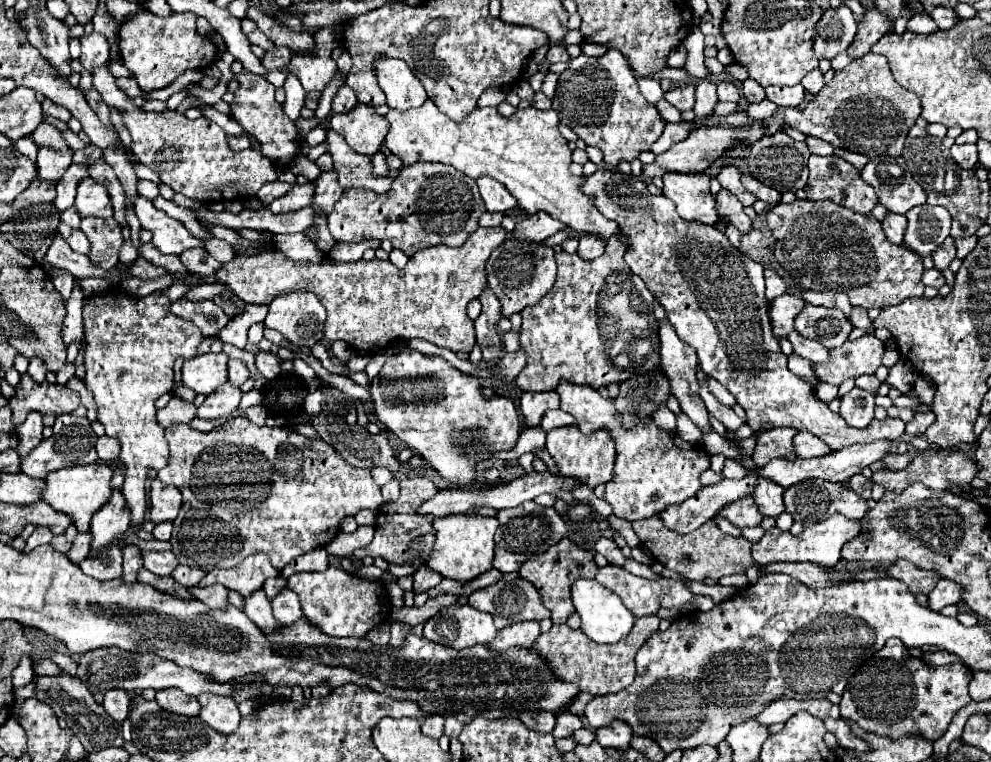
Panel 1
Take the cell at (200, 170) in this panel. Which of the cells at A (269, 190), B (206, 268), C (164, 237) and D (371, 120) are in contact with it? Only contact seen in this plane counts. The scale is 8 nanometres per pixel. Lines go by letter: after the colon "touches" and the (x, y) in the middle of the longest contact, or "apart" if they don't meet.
A: touches (263, 185)
B: apart
C: apart
D: apart

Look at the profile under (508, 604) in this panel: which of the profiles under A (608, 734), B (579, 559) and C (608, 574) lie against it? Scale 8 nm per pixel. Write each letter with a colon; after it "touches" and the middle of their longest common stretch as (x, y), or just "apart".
A: apart
B: touches (539, 594)
C: apart

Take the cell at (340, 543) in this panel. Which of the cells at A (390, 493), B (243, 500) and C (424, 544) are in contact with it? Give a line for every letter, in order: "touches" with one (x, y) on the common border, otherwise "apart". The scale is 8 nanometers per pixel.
A: apart
B: touches (332, 538)
C: touches (372, 539)

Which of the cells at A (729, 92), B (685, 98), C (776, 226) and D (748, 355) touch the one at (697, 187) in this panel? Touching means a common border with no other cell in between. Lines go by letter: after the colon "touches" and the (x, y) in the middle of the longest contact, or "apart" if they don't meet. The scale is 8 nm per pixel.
A: apart
B: apart
C: apart
D: touches (682, 217)

